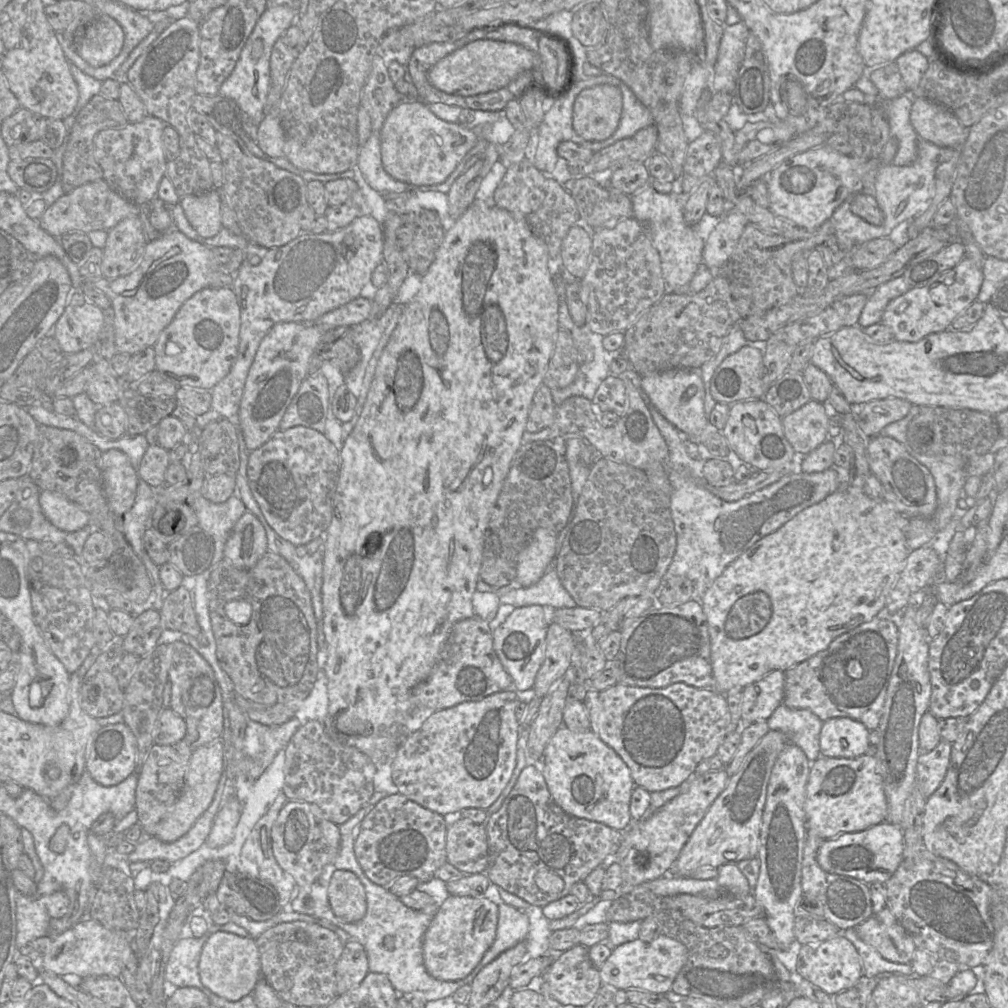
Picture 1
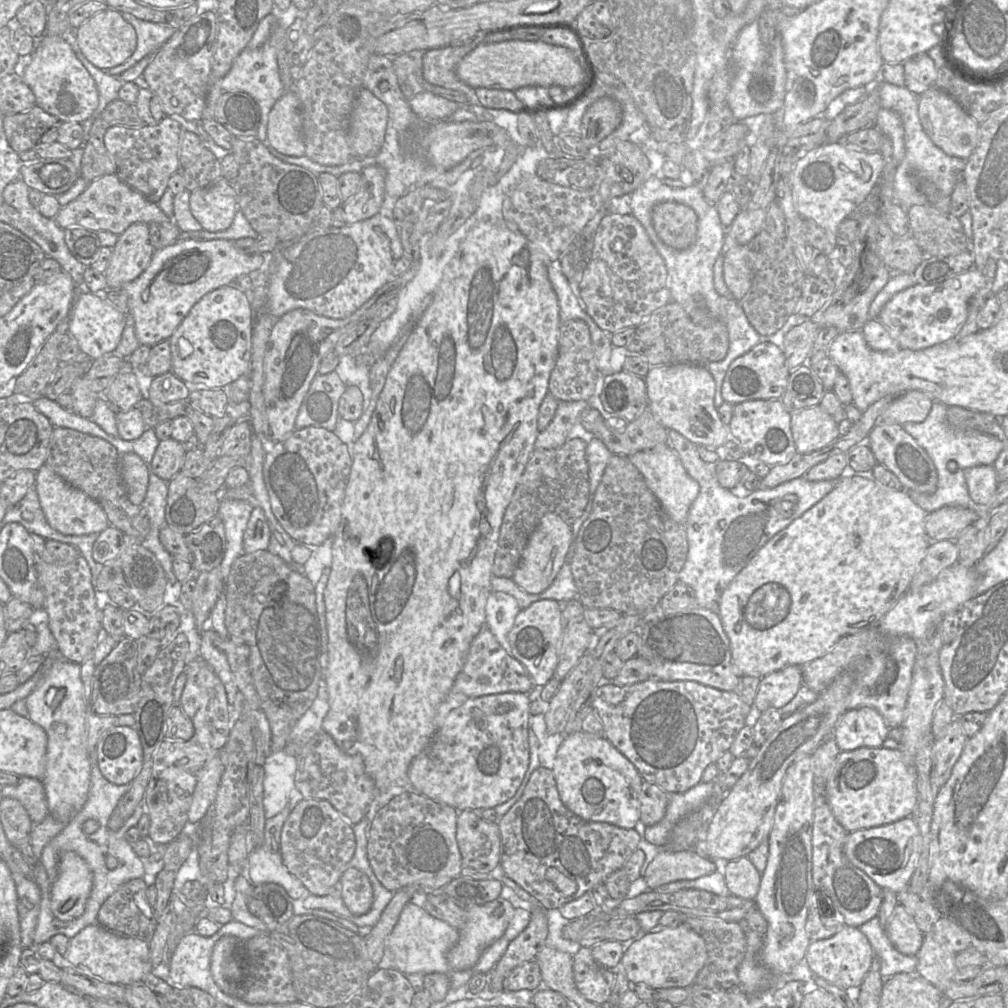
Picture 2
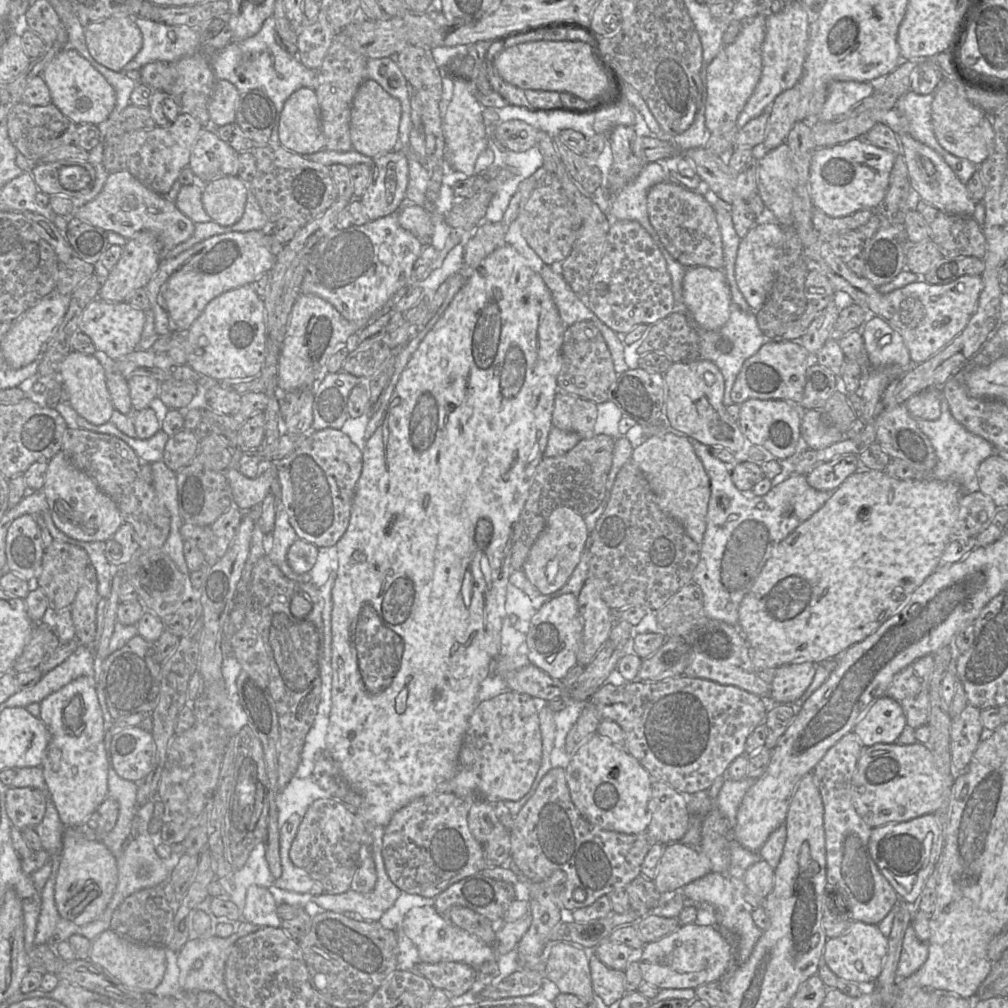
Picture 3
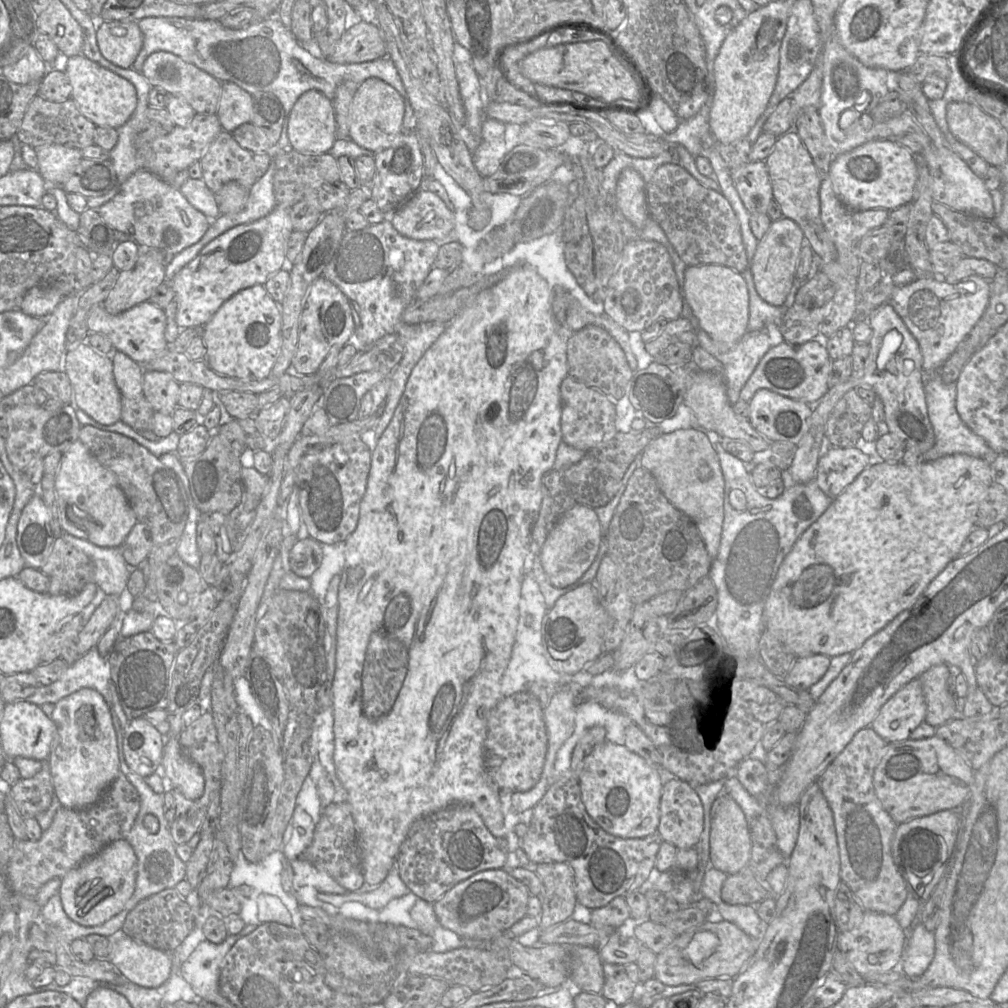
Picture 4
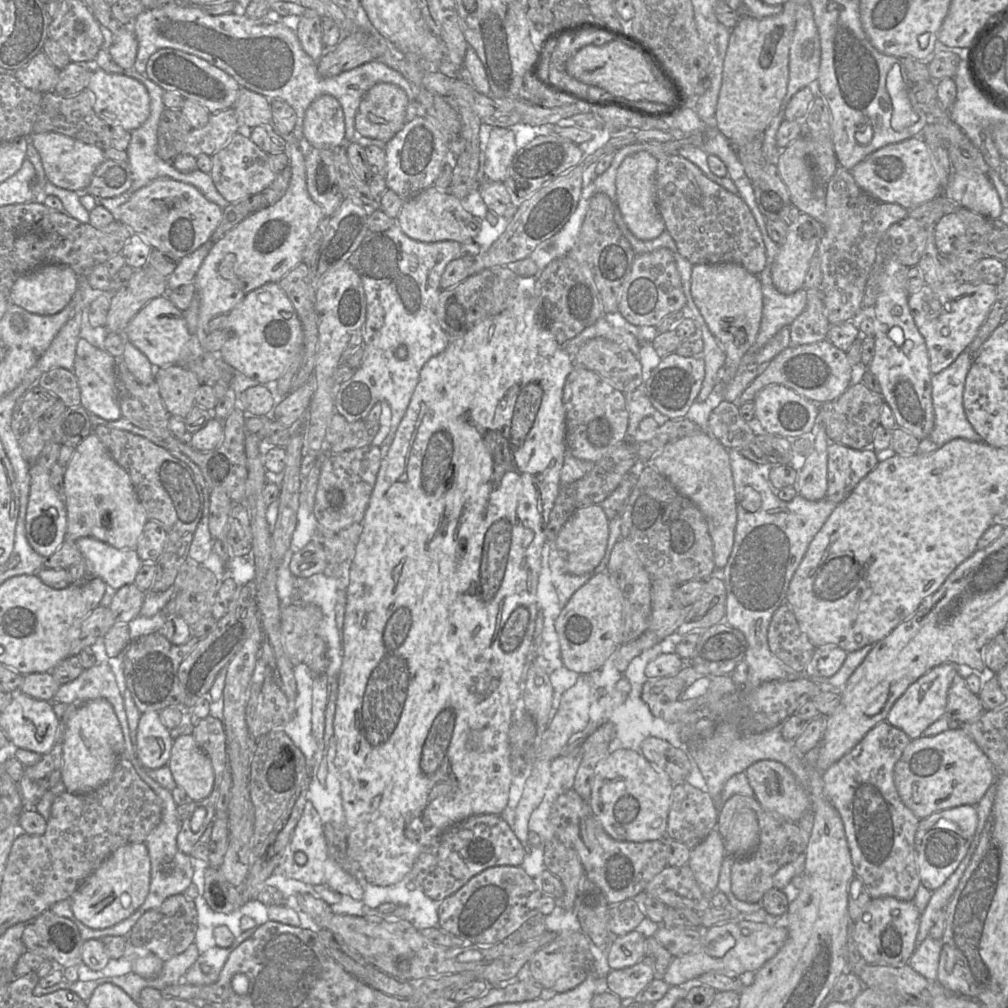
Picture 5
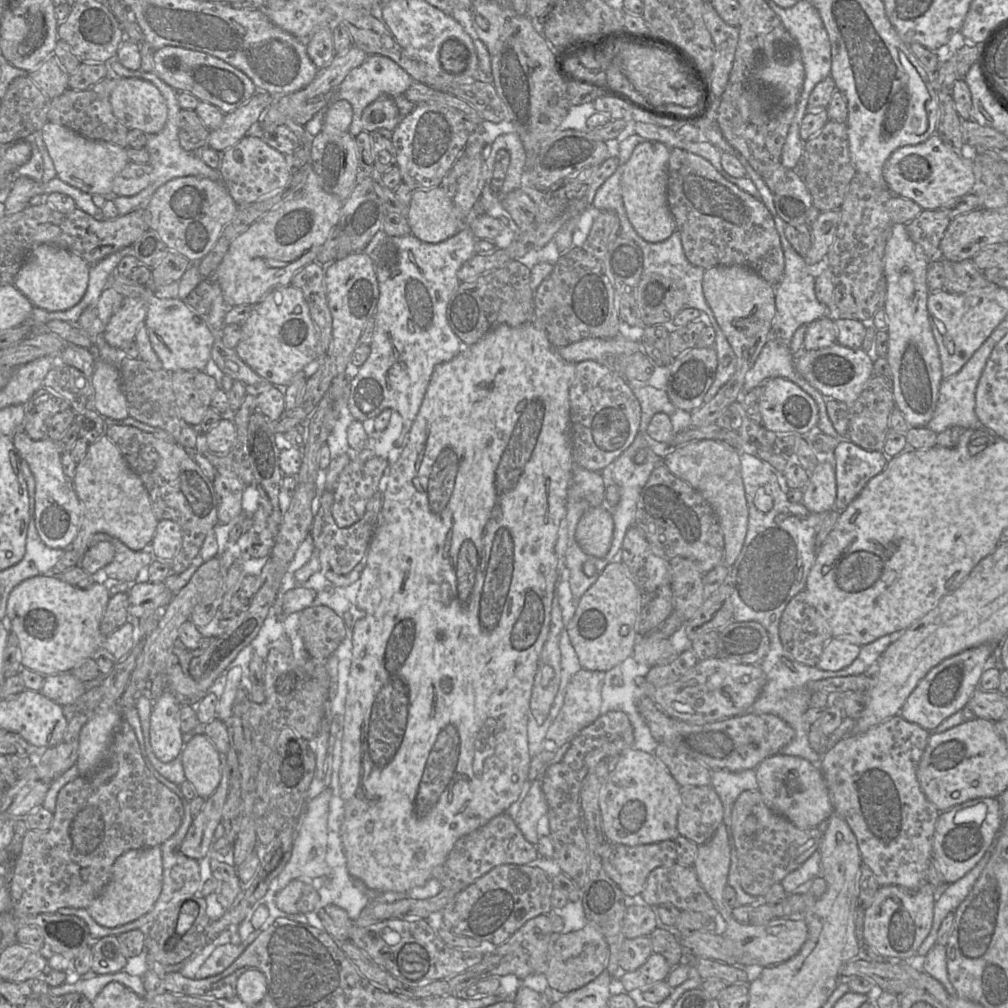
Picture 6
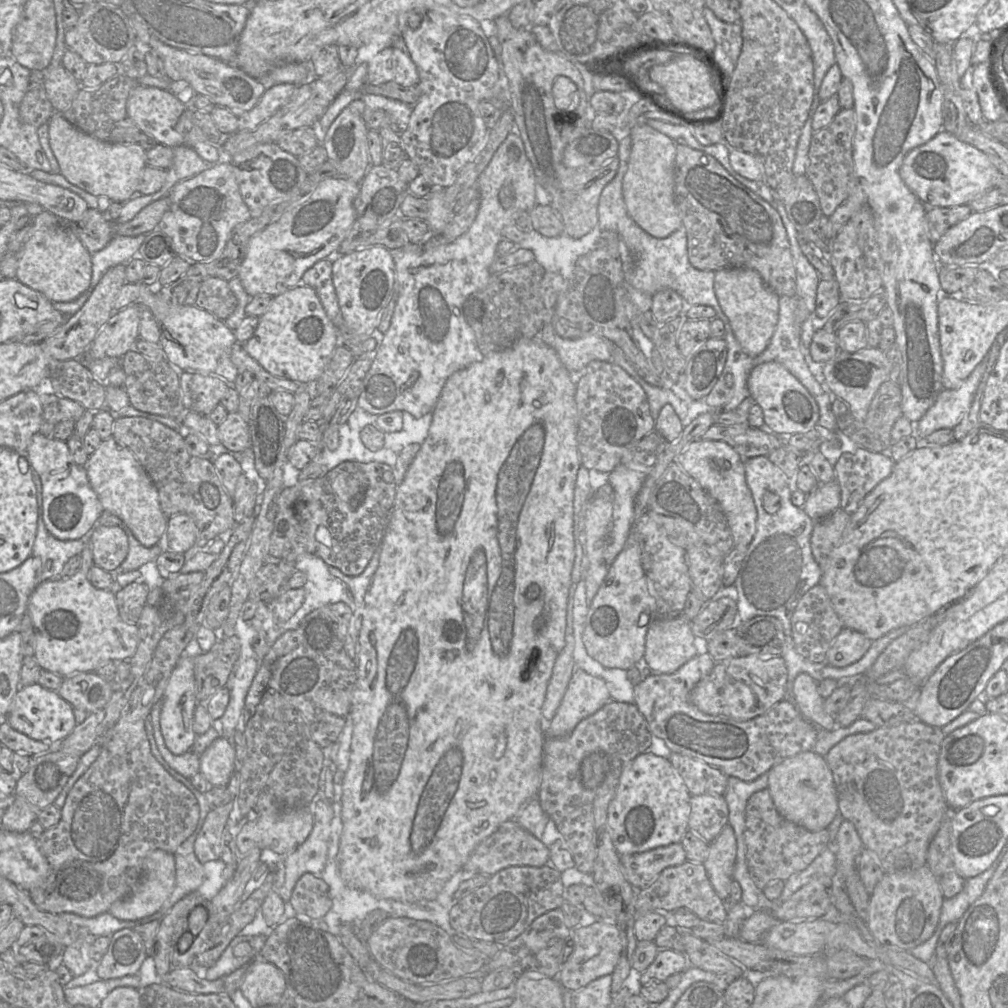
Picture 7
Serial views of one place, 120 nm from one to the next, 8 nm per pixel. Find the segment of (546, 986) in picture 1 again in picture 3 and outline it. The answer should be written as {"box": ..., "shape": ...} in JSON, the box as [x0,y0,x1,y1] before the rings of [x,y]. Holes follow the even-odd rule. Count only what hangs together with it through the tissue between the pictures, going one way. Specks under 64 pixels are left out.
{"box":[589,952,626,1006],"shape":[[[590,952],[589,966],[595,995],[607,1006],[619,1002],[626,993],[624,971],[606,966],[594,952]]]}

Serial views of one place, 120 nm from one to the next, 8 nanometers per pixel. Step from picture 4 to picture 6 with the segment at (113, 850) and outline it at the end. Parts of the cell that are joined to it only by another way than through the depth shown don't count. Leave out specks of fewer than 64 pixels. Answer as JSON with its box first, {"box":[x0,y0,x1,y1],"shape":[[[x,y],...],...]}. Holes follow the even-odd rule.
{"box":[86,847,163,928],"shape":[[[160,847],[129,850],[115,861],[109,882],[86,909],[101,926],[108,928],[122,926],[151,910],[160,896],[162,881],[163,865]]]}

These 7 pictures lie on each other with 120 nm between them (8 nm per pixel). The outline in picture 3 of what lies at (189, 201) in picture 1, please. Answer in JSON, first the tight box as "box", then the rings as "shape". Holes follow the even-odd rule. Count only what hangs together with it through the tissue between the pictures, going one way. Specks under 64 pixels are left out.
{"box":[202,176,249,226],"shape":[[[227,176],[209,182],[202,192],[202,204],[213,222],[221,226],[236,224],[243,216],[249,182]]]}

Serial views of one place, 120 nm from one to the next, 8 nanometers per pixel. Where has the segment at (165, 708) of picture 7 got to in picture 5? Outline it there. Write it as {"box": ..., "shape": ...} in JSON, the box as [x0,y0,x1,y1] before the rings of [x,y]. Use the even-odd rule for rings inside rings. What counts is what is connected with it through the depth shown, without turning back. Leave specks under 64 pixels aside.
{"box":[136,712,174,769],"shape":[[[159,712],[142,714],[136,733],[136,755],[145,769],[157,769],[168,764],[174,739],[160,720]]]}

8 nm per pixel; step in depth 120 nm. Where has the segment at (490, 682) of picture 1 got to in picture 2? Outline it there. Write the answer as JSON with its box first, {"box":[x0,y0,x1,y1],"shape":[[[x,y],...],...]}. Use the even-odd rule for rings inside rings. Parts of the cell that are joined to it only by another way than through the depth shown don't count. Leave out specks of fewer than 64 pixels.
{"box":[451,625,534,697],"shape":[[[486,625],[472,640],[464,665],[451,691],[464,693],[468,697],[480,697],[509,691],[528,693],[534,686],[526,667],[499,644]]]}

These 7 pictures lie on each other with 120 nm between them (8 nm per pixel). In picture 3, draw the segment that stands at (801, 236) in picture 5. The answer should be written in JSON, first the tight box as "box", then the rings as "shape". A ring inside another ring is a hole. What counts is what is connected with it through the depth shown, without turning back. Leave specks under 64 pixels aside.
{"box":[735,223,784,313],"shape":[[[779,223],[755,224],[748,234],[741,238],[735,262],[735,280],[749,306],[756,313],[764,304],[774,283],[781,258],[784,254],[784,232]]]}

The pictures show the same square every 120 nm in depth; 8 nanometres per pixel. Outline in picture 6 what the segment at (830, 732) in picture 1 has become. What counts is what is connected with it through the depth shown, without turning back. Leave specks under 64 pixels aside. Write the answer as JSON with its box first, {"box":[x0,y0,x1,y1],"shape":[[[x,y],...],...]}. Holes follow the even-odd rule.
{"box":[897,643,997,732],"shape":[[[986,643],[943,660],[920,680],[897,715],[929,732],[934,731],[945,719],[966,707],[997,649],[997,644]]]}

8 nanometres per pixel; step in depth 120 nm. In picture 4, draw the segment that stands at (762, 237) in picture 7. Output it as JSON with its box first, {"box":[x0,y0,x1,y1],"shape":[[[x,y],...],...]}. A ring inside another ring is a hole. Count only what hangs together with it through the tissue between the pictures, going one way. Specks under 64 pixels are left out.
{"box":[646,163,749,273],"shape":[[[667,163],[646,184],[646,196],[650,215],[688,267],[719,264],[739,273],[749,268],[739,220],[721,192],[705,188],[680,165]]]}

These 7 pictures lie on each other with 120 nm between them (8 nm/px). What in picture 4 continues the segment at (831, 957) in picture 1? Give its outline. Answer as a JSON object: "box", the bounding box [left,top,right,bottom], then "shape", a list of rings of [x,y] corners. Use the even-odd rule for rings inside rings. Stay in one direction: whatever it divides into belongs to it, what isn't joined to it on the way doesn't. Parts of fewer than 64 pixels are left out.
{"box":[836,911,906,978],"shape":[[[865,911],[854,928],[840,932],[836,939],[837,950],[845,954],[863,978],[898,970],[906,944],[906,930],[899,925],[894,915],[872,911]]]}

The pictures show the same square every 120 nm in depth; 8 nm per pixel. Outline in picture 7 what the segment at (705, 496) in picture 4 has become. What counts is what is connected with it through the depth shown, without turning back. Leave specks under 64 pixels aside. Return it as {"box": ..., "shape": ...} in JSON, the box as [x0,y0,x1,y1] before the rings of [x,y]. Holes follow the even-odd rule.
{"box":[677,440,757,546],"shape":[[[718,440],[692,442],[677,463],[720,504],[731,530],[734,546],[749,546],[756,533],[757,511],[747,485],[744,460],[729,444]]]}

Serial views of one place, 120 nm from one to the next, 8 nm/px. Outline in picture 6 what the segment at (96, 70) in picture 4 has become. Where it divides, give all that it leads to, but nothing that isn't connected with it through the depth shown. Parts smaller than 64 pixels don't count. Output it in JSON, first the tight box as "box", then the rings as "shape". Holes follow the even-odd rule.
{"box":[110,78,168,134],"shape":[[[117,78],[110,102],[115,117],[129,130],[156,134],[166,124],[168,107],[165,98],[148,81]]]}

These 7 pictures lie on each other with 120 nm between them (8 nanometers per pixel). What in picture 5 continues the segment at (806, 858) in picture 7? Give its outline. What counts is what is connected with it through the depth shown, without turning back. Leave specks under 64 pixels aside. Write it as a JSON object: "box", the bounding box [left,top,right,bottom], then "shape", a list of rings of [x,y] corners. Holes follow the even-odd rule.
{"box":[716,794,810,903],"shape":[[[735,794],[720,810],[716,829],[721,835],[727,835],[733,815],[742,808],[749,808],[755,812],[760,827],[760,840],[757,849],[751,855],[734,858],[731,868],[731,890],[740,901],[760,903],[764,895],[774,887],[775,873],[784,865],[795,861],[799,855],[805,854],[810,833],[803,831],[797,823],[766,810],[755,796]]]}

